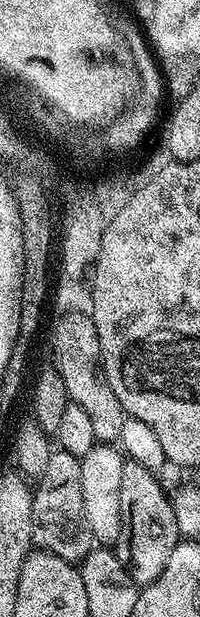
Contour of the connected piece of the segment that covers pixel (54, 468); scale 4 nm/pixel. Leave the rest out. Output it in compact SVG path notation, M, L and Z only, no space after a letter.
M53 451L50 462L46 462L46 470L39 477L40 486L36 486L32 494L32 544L73 562L80 562L94 547L83 506L80 462L81 457L74 454Z

